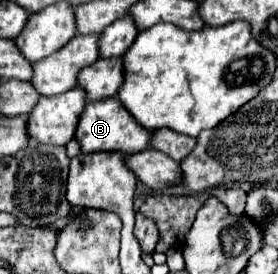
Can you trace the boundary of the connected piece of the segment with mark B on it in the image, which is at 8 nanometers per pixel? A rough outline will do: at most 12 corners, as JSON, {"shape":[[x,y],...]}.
{"shape":[[117,97],[87,103],[75,139],[83,153],[137,153],[153,131]]}

